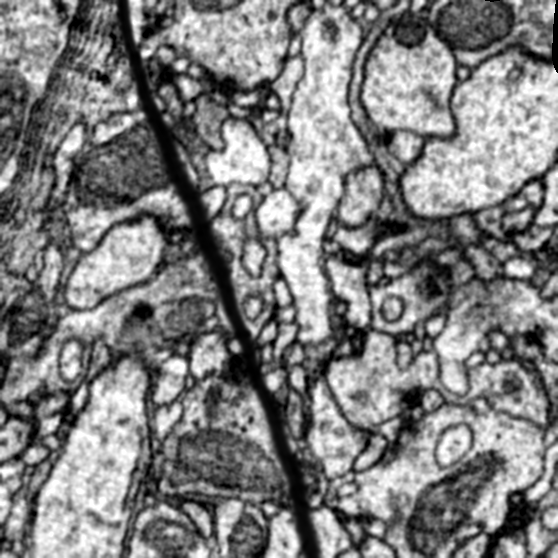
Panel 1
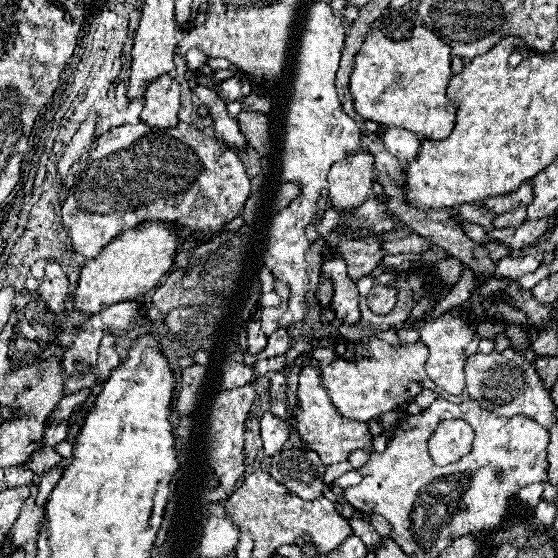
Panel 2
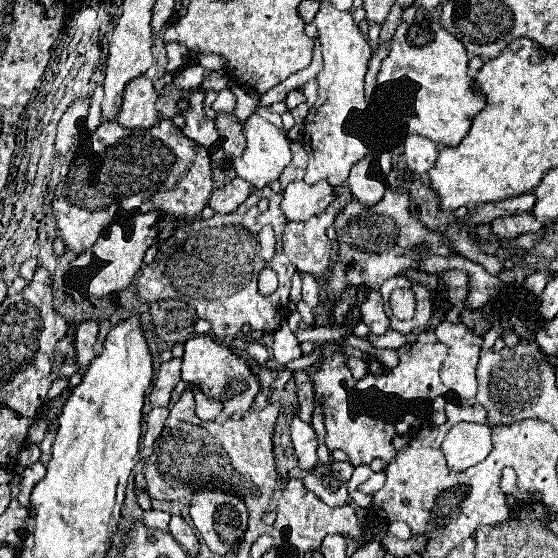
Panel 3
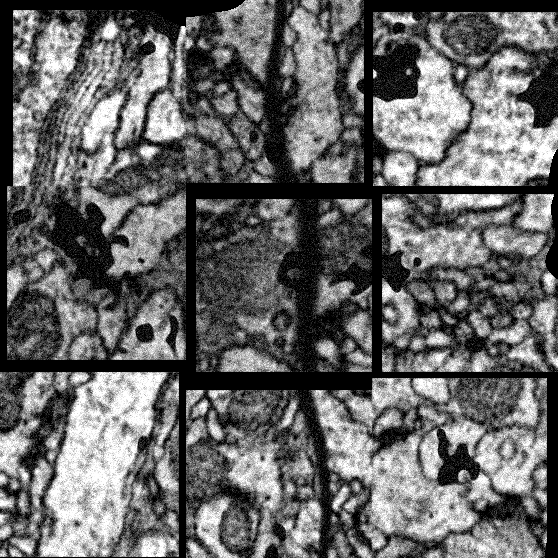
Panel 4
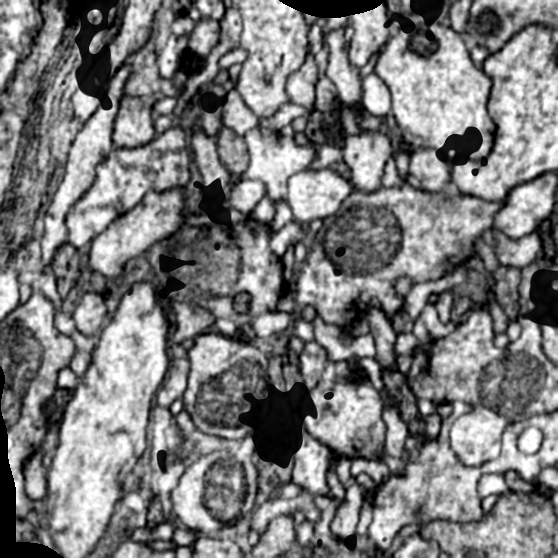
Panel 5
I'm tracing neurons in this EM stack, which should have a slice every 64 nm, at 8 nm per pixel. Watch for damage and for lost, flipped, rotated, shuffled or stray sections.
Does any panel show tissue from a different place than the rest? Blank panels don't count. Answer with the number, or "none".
none

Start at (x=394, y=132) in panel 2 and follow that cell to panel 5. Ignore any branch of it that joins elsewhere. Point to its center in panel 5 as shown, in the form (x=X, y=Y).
(x=430, y=167)

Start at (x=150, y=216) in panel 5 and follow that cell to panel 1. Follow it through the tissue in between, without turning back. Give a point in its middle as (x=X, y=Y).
(x=129, y=253)

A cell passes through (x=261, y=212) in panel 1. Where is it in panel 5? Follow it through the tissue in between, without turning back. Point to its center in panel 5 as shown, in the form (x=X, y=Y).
(x=313, y=195)

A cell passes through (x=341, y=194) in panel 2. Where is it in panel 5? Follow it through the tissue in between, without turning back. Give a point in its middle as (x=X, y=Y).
(x=367, y=155)

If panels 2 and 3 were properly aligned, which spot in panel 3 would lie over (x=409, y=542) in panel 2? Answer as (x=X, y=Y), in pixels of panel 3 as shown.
(x=423, y=545)

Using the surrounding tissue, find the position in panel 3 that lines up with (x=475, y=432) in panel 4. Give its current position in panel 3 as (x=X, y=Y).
(x=500, y=425)

